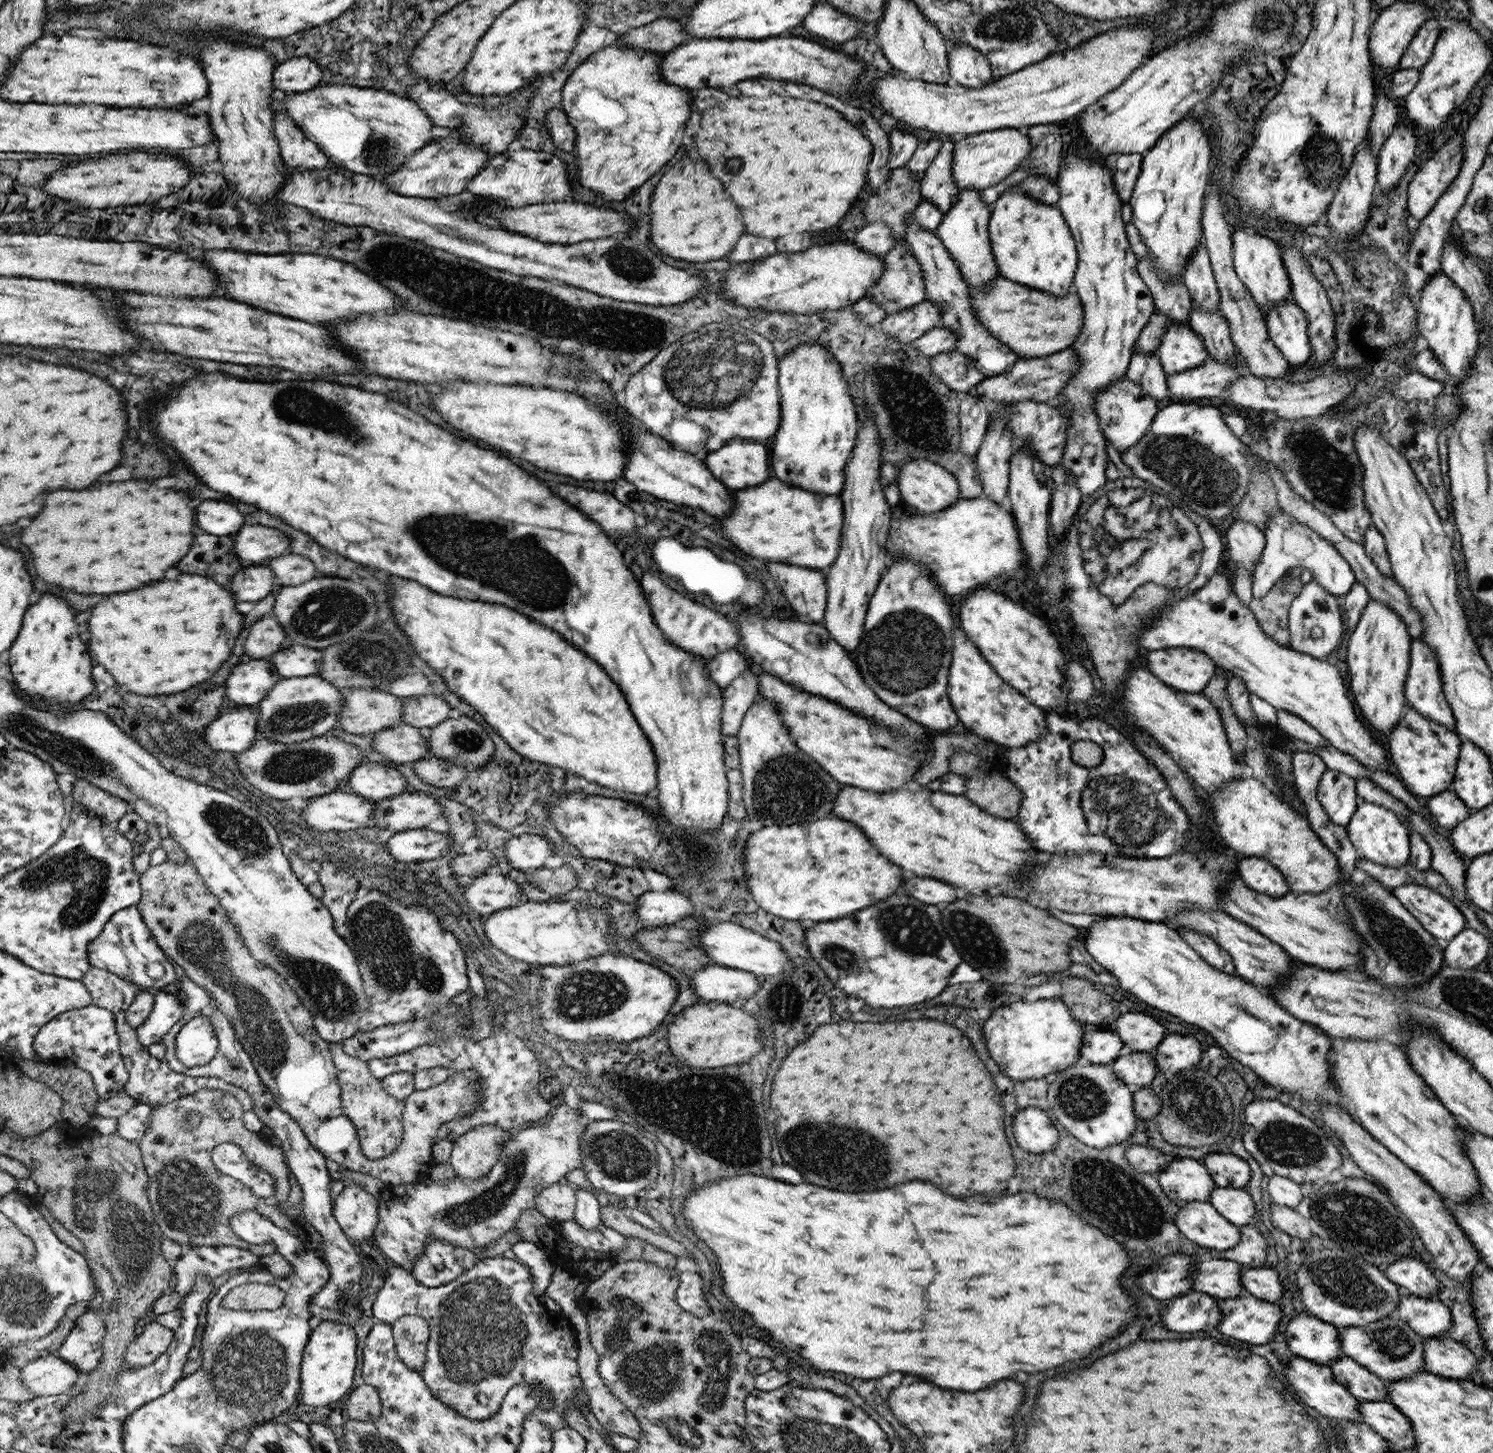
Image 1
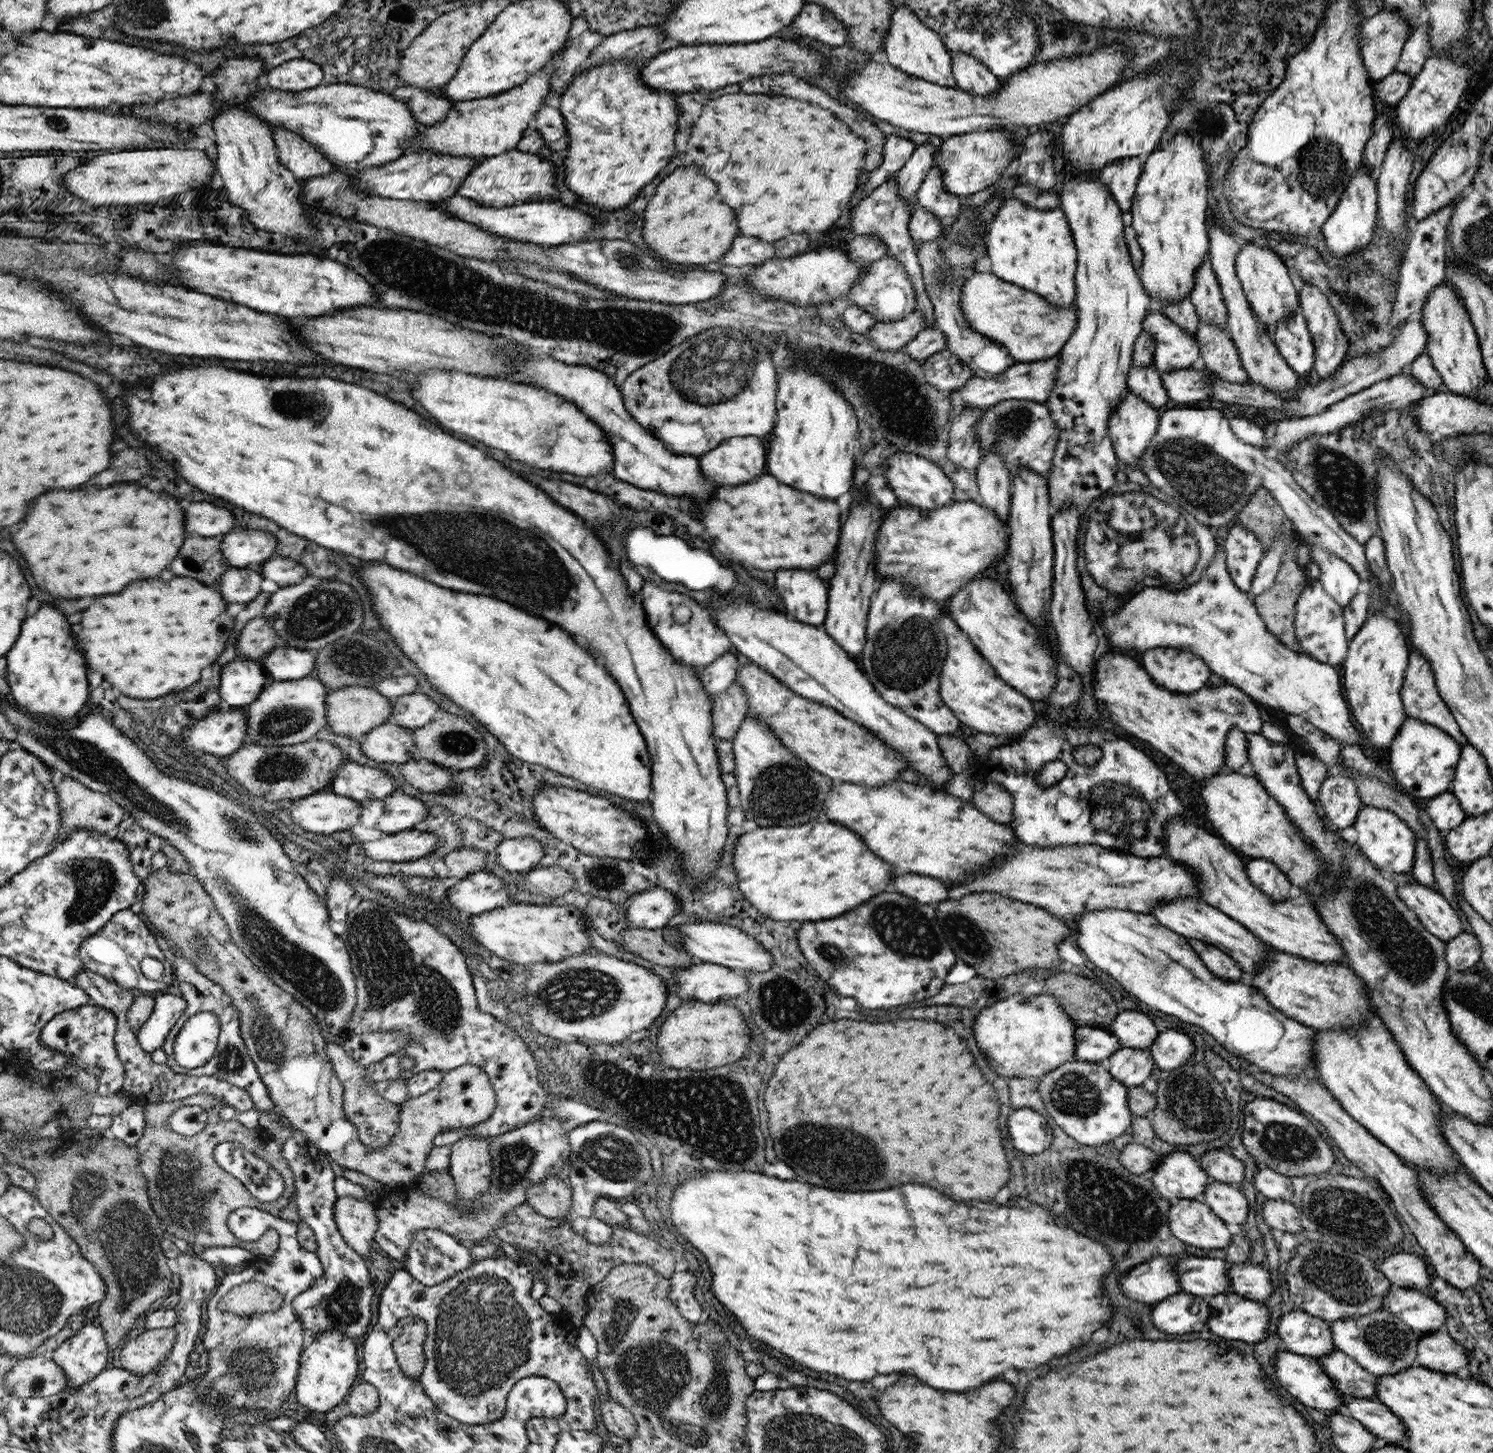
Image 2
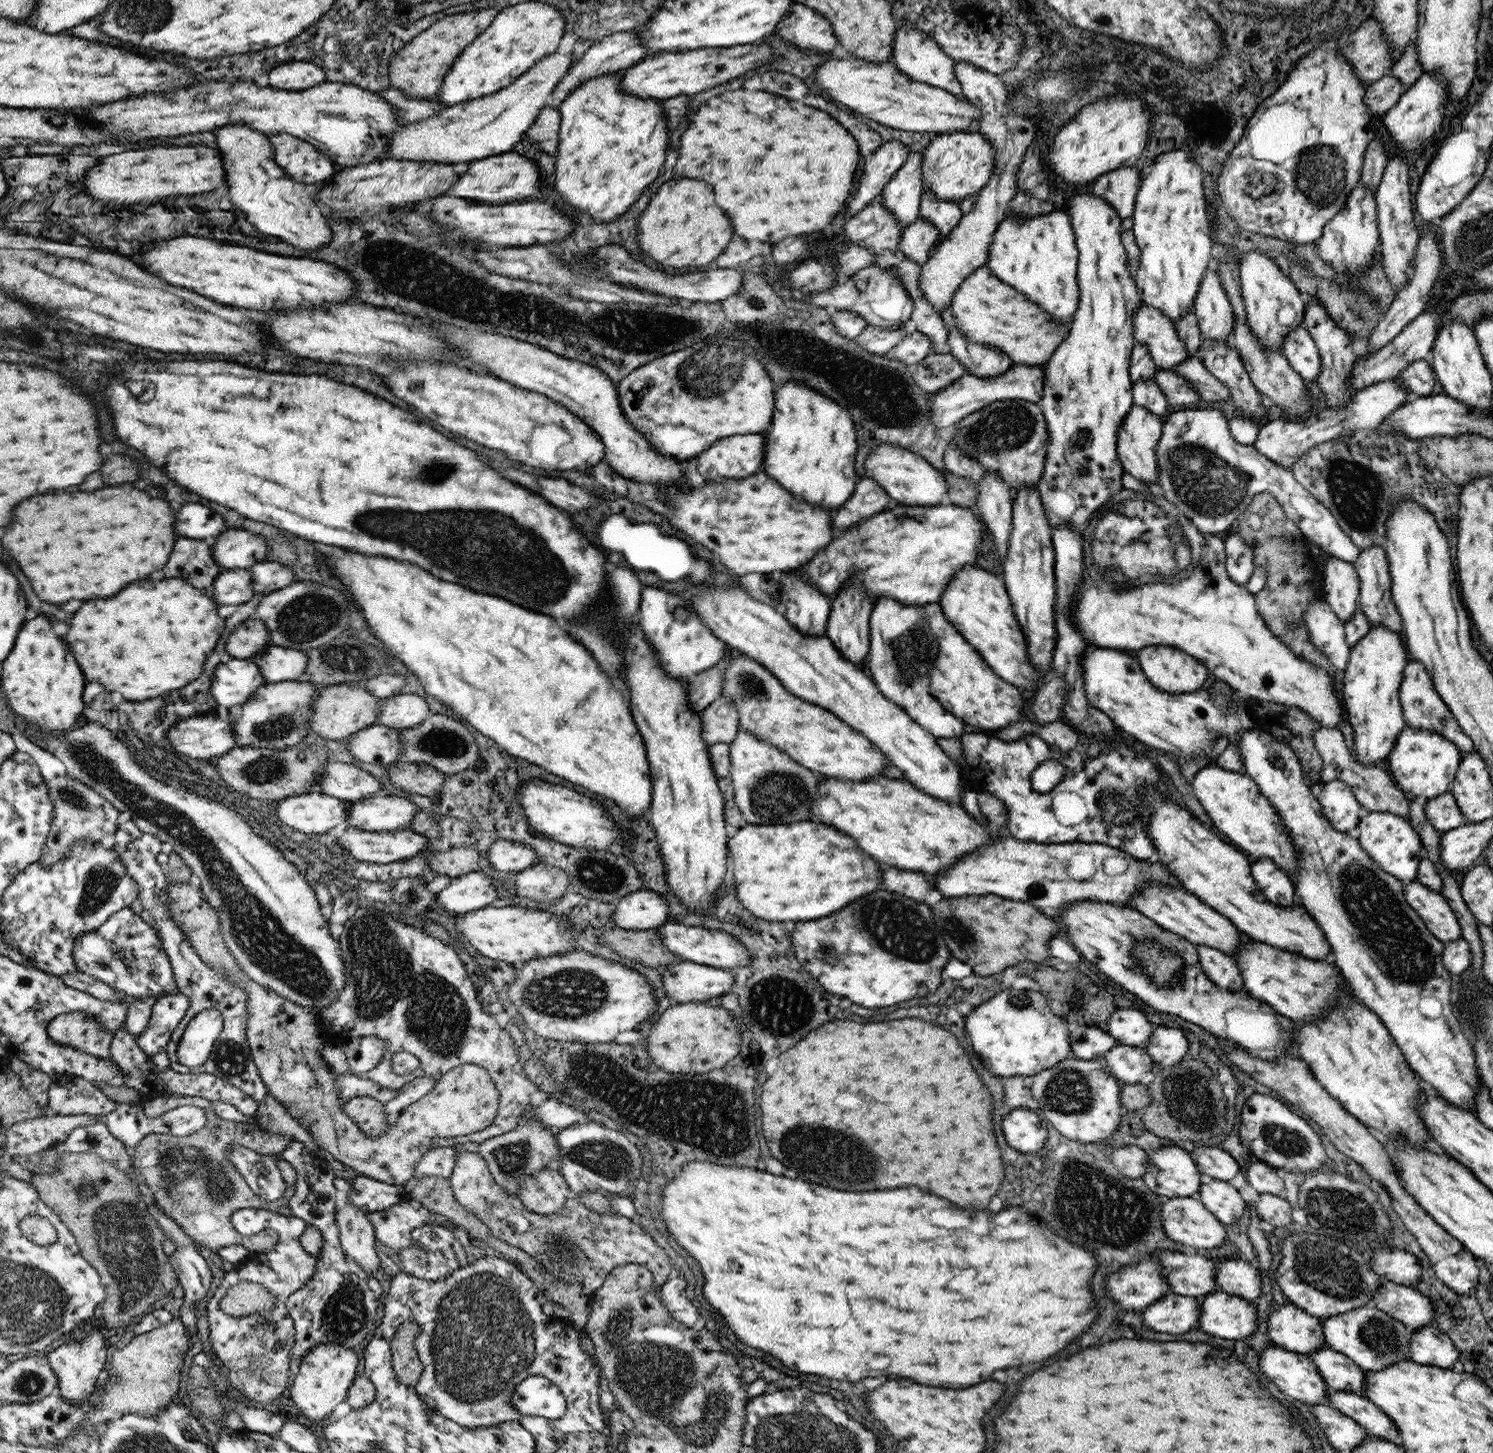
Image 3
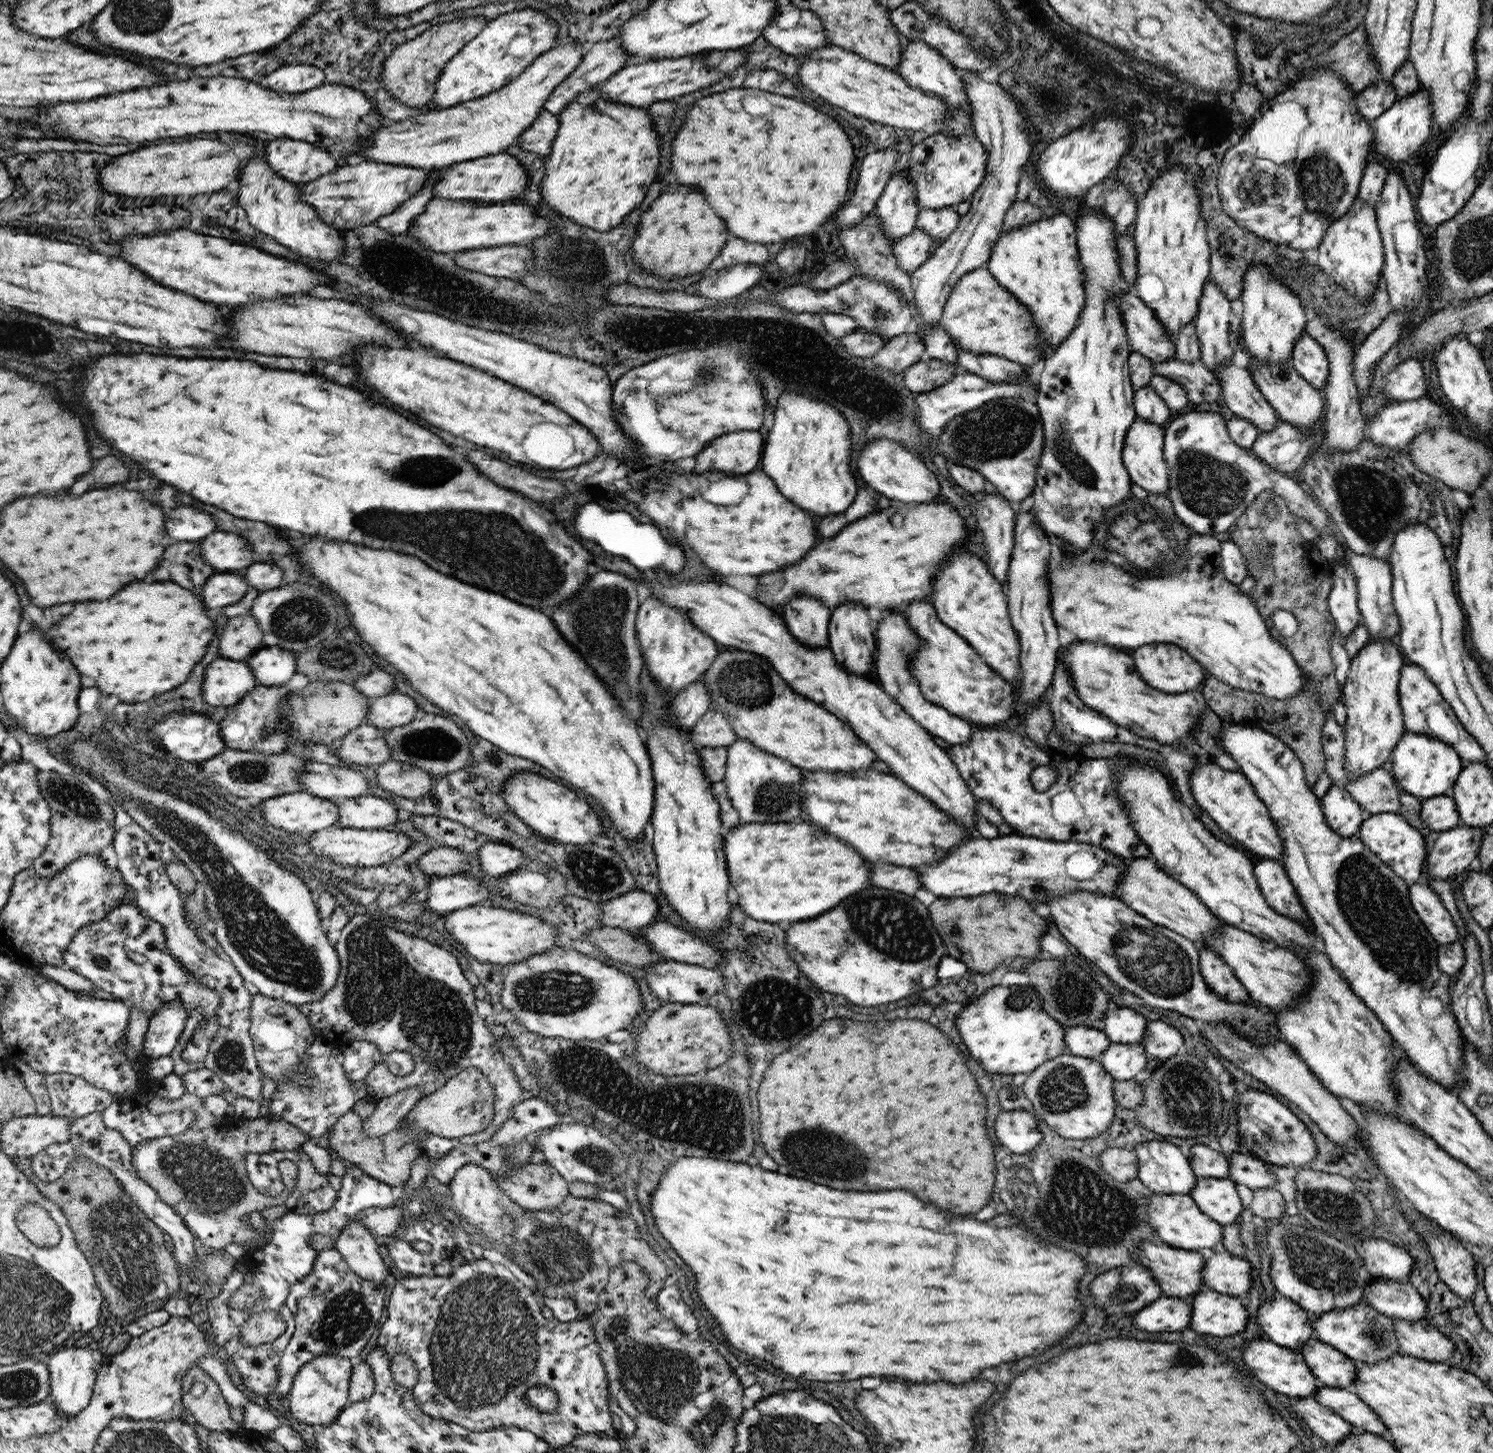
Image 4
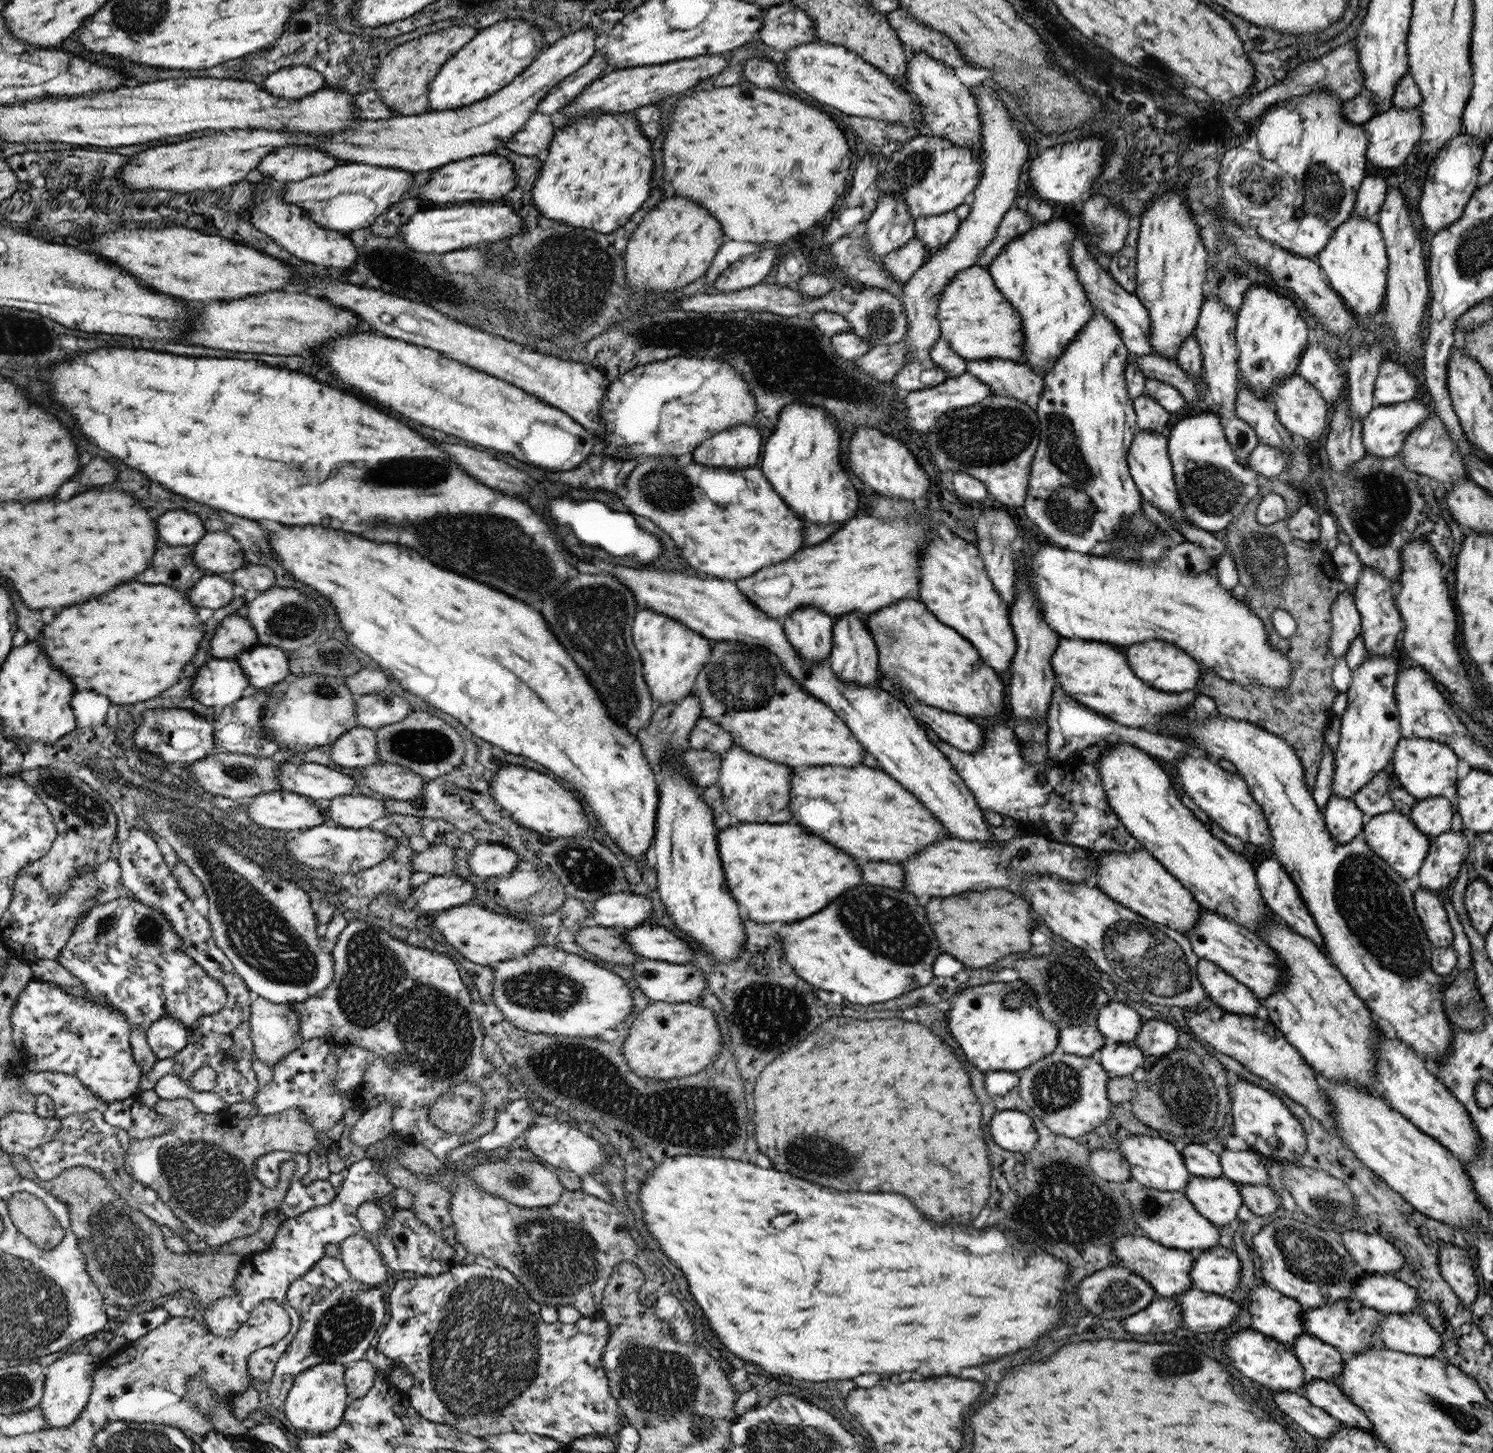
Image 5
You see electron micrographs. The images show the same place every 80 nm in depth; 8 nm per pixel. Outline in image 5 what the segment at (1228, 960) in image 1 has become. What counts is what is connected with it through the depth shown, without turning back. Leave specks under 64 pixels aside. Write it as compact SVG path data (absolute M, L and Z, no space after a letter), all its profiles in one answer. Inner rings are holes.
M1209 960L1199 961L1197 975L1212 1002L1226 1012L1254 1015L1258 1010L1260 998L1217 964Z

